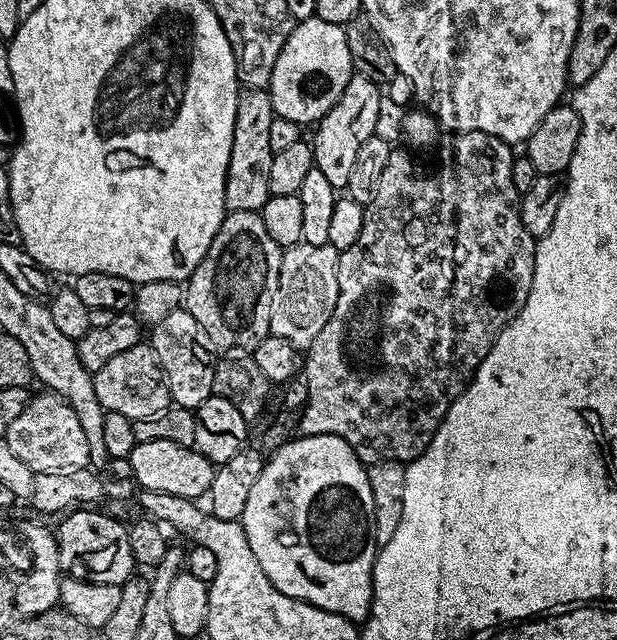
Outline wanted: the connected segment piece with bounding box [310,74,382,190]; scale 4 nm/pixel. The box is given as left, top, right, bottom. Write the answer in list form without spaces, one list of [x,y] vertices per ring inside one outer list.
[[[353,74],[350,82],[346,82],[346,90],[342,90],[342,98],[338,98],[338,102],[334,102],[334,106],[330,106],[328,113],[315,125],[316,137],[310,140],[314,167],[322,170],[332,188],[347,189],[350,174],[354,171],[354,158],[358,158],[362,142],[375,135],[381,95],[381,85],[365,76]]]

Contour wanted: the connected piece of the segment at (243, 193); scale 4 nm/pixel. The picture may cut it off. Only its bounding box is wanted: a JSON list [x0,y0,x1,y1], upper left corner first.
[224,87,273,212]

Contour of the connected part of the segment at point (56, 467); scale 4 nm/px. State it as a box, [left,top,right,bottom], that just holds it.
[2,390,90,474]

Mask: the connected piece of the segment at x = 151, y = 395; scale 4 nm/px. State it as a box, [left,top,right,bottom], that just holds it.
[92,342,172,422]

